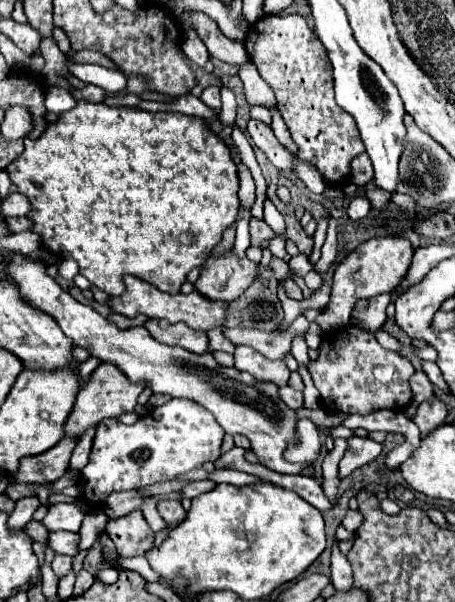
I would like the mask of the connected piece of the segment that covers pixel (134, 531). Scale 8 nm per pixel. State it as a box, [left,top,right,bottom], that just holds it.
[105,510,155,556]

